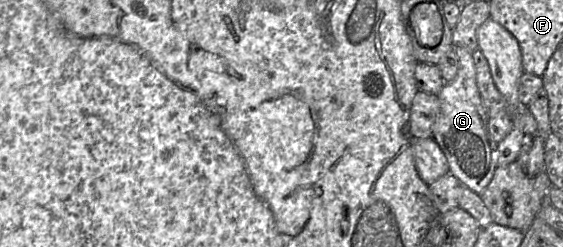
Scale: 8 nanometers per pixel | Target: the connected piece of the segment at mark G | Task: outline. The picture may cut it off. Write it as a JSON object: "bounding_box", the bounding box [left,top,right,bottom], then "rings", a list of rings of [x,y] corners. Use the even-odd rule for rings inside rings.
{"bounding_box":[433,47,498,194],"rings":[[[464,47],[454,48],[459,59],[459,68],[454,80],[445,82],[437,94],[440,99],[440,109],[433,127],[433,139],[447,158],[449,173],[466,187],[481,194],[491,182],[497,168],[498,143],[489,135],[489,117],[477,86],[472,52]]]}

